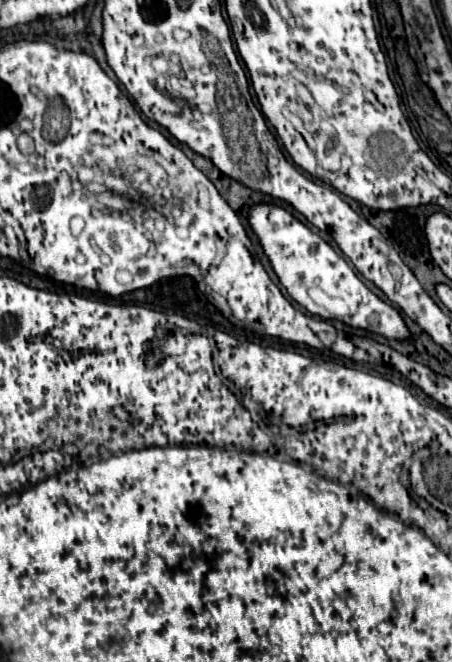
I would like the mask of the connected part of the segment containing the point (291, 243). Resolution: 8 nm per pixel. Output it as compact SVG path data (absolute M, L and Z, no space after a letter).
M261 204L251 208L249 222L259 236L259 242L271 260L279 282L287 288L289 296L297 300L307 312L317 314L325 320L341 320L351 328L371 330L373 334L381 334L387 340L409 340L409 328L401 314L375 296L353 272L353 268L317 234L313 234L305 224L293 218L287 210Z

